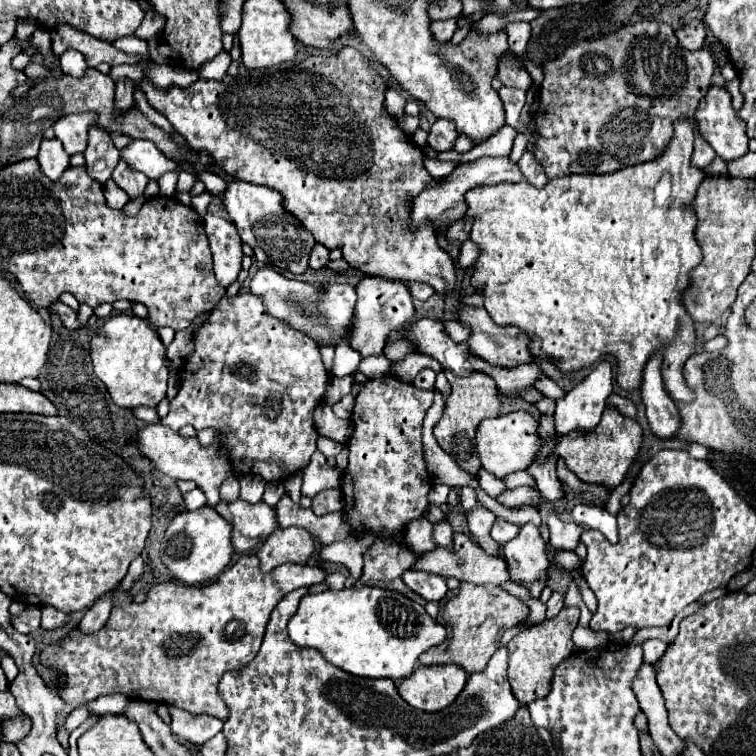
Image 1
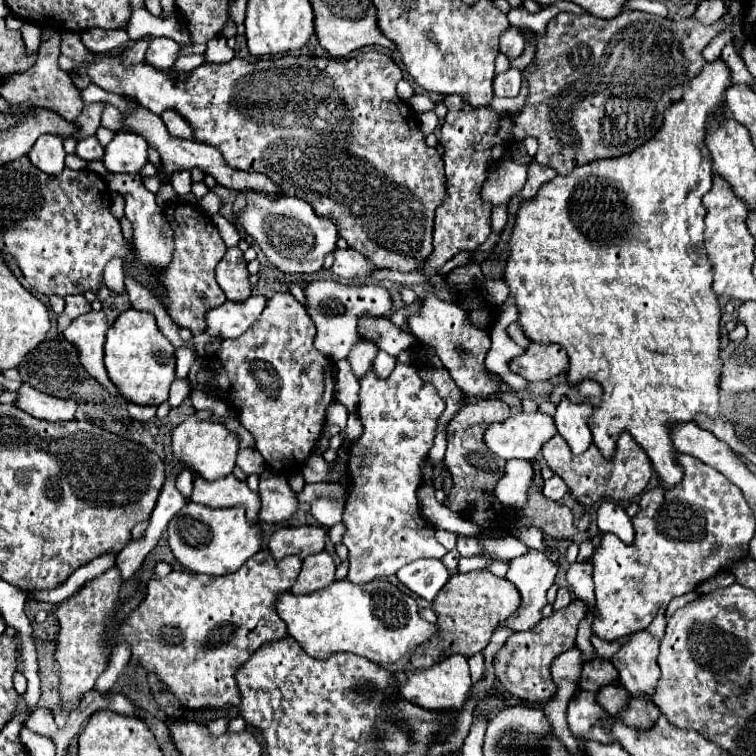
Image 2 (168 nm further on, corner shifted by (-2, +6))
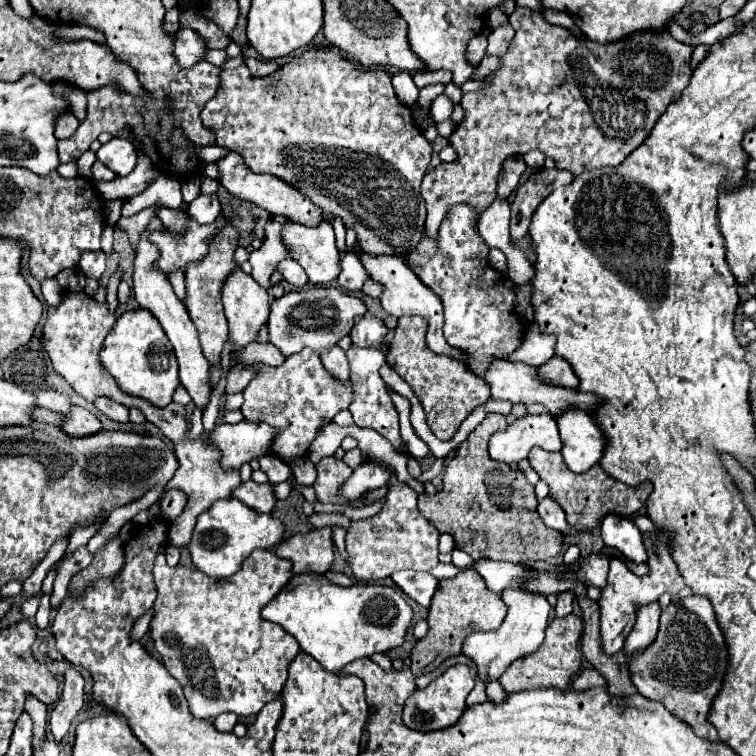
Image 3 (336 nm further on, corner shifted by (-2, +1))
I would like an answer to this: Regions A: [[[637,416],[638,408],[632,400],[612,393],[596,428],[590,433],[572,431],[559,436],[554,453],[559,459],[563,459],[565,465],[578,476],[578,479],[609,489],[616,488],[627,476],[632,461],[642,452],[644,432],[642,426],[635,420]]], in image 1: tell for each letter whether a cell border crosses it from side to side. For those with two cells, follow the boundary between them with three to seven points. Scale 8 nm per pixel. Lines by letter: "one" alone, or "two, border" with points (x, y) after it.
A: two, border (607, 405), (613, 405), (624, 416), (627, 415), (634, 419)

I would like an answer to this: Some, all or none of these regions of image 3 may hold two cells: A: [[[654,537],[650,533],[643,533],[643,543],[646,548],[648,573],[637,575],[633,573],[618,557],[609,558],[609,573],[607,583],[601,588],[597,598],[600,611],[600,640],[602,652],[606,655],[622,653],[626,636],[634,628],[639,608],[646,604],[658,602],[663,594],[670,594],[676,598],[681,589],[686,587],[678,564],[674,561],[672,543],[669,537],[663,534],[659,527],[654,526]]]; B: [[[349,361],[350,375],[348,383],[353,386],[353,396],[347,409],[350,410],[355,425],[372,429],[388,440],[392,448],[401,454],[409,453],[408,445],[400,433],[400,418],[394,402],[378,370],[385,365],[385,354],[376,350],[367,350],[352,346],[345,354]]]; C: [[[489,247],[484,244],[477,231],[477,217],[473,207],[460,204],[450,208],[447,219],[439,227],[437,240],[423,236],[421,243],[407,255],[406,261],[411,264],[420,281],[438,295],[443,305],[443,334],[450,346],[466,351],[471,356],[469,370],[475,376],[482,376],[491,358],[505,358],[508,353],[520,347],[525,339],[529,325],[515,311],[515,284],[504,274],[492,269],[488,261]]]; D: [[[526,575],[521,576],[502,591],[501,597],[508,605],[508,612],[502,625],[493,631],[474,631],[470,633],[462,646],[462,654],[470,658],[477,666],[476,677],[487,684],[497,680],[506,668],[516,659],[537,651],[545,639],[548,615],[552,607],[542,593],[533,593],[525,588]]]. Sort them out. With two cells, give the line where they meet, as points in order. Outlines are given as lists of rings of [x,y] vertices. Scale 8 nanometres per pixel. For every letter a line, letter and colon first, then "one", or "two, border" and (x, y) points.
A: one
B: one
C: one
D: one

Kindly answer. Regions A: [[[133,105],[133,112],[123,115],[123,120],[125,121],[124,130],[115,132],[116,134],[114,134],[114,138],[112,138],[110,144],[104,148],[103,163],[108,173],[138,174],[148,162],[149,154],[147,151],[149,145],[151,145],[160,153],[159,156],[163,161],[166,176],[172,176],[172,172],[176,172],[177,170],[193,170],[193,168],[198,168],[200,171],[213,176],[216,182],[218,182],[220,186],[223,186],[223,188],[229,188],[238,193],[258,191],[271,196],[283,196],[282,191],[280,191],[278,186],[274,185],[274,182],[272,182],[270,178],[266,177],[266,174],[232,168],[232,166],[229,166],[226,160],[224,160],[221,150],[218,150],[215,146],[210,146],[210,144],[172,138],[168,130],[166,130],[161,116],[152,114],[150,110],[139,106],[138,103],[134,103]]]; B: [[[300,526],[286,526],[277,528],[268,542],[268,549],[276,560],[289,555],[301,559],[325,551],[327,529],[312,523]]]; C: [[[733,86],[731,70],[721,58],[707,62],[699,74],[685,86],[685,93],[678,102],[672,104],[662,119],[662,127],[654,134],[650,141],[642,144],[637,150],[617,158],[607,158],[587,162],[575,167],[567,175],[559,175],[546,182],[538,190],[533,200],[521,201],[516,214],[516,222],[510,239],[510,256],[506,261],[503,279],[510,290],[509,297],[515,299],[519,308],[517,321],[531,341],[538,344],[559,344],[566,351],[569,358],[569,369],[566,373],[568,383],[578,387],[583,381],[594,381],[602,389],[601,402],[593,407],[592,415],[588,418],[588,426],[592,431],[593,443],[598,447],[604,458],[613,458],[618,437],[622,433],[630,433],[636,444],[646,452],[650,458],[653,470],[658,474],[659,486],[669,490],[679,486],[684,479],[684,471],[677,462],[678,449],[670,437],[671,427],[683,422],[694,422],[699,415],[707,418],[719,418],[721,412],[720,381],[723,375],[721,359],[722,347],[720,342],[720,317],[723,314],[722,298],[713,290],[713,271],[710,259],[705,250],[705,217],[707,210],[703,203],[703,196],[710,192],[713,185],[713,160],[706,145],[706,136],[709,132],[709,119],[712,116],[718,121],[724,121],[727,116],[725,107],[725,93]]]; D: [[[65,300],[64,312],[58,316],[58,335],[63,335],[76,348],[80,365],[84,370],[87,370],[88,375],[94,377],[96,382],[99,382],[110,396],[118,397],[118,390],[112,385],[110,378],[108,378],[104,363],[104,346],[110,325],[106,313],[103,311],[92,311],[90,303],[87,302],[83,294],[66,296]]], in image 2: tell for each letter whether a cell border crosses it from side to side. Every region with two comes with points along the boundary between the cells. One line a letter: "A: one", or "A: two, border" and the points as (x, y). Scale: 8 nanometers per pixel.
A: two, border (124, 130), (134, 131), (149, 144)
B: one
C: one
D: two, border (91, 311), (76, 317), (65, 328), (62, 332), (63, 334)

